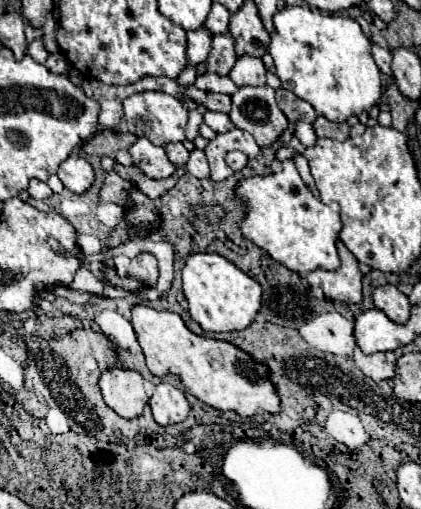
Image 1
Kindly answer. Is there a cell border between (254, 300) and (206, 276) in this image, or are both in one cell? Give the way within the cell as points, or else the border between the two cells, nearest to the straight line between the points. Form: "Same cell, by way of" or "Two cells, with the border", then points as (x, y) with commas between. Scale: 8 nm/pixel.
Same cell, by way of (225, 304)

